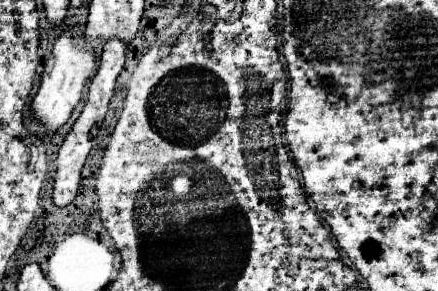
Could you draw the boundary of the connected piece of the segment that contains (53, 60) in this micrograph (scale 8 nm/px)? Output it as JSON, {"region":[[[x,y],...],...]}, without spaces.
{"region":[[[63,25],[63,33],[55,39],[53,53],[45,63],[45,71],[41,75],[41,87],[39,87],[39,91],[31,103],[31,111],[39,119],[39,123],[45,127],[45,133],[57,133],[67,123],[67,119],[71,117],[75,105],[79,103],[79,99],[83,95],[83,87],[85,87],[87,79],[93,73],[95,73],[93,53],[79,47],[75,43],[73,31],[69,31]]]}

